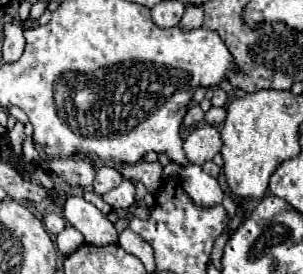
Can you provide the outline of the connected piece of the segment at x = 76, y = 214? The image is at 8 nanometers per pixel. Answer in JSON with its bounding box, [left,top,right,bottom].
[63,196,119,246]

